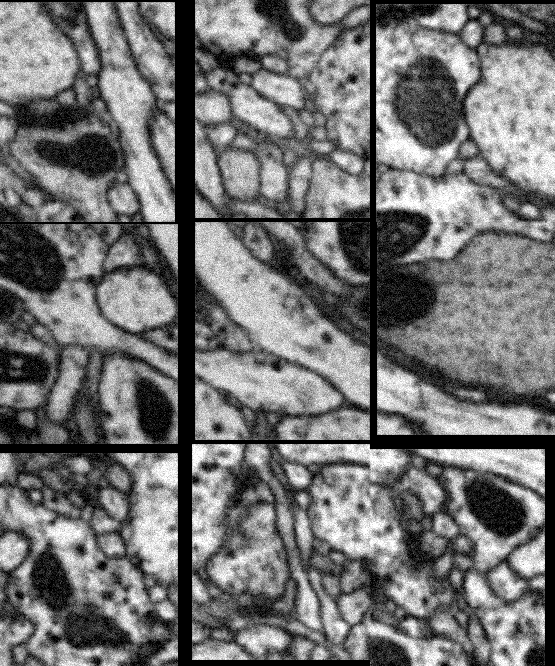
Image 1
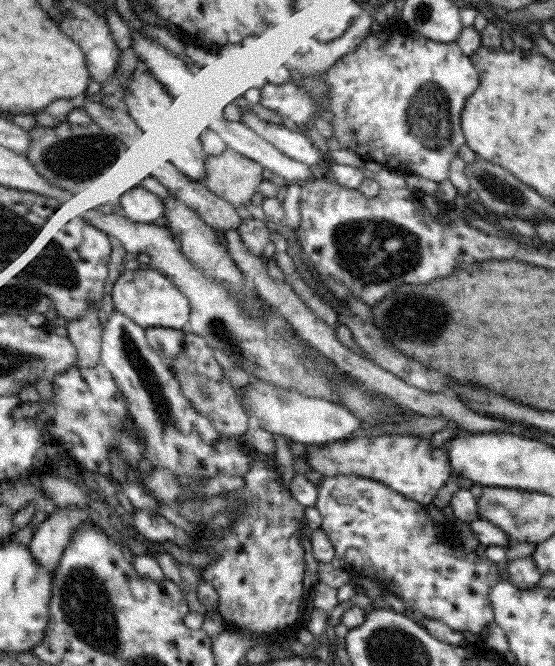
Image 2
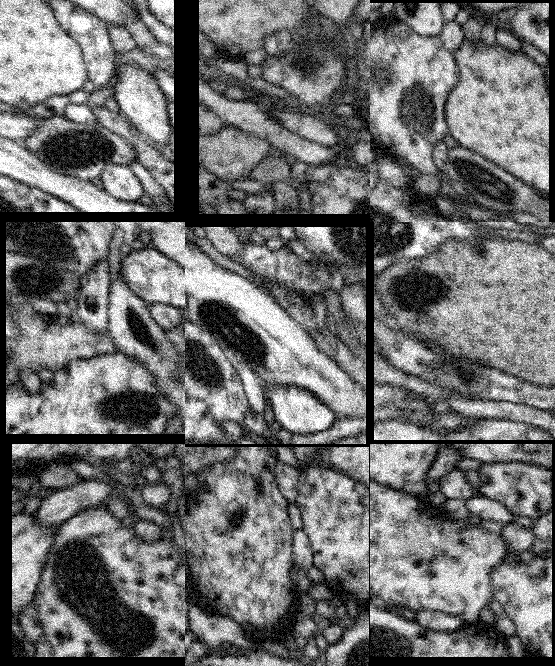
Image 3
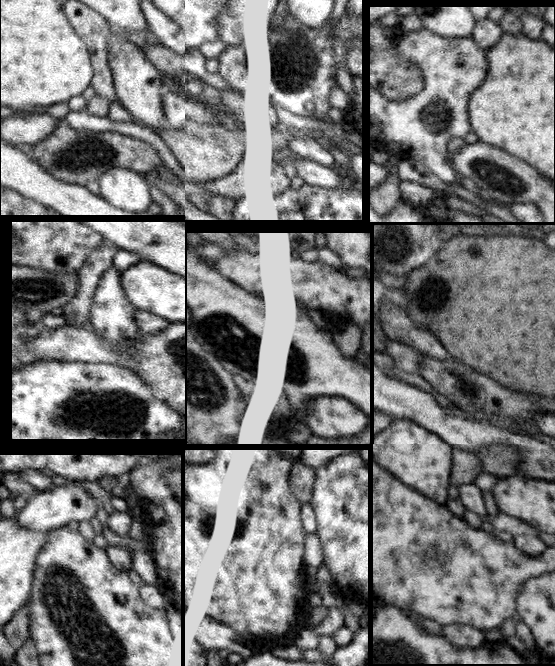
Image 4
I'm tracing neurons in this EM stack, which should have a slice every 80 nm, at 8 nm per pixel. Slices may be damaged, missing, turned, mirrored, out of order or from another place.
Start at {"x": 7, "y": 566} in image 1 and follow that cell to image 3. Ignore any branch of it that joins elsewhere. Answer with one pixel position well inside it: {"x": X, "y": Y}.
{"x": 56, "y": 508}

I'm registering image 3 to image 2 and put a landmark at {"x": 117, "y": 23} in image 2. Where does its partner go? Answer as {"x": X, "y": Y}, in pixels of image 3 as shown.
{"x": 112, "y": 23}

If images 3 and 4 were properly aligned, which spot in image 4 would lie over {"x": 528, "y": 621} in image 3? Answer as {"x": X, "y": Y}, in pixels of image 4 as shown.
{"x": 545, "y": 637}

